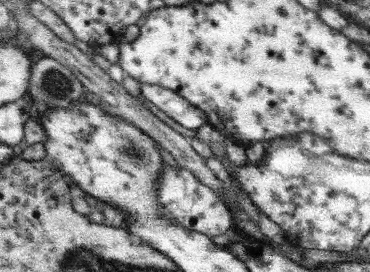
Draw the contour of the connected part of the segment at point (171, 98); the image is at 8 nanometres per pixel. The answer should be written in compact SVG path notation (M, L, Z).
M142 83L142 94L186 129L198 131L211 122L205 110L175 90L158 84Z

